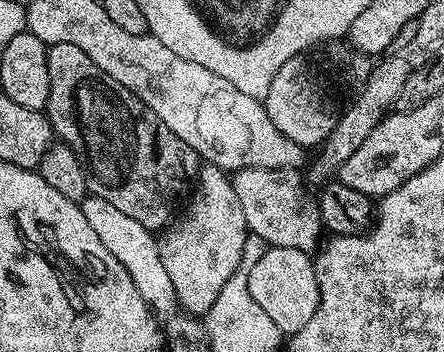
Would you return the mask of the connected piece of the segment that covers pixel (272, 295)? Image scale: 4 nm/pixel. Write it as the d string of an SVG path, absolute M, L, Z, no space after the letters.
M268 246L265 255L250 271L249 292L274 324L278 324L281 335L291 336L306 328L306 320L314 316L320 303L316 268L309 251Z

